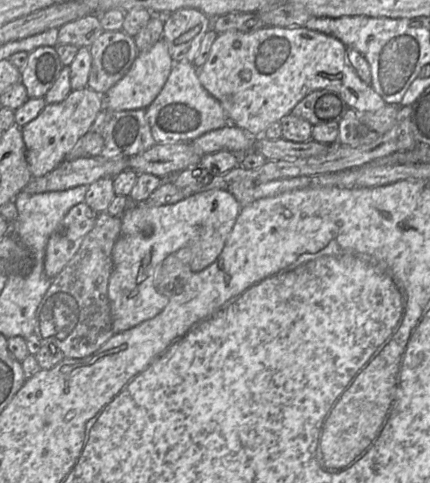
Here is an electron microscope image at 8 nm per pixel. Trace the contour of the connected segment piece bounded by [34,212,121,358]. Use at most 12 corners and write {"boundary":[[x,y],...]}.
{"boundary":[[98,213],[52,280],[34,335],[84,358],[115,333],[108,283],[121,220]]}

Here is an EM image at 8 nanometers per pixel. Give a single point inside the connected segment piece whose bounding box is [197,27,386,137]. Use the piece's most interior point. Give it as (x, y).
(258, 77)

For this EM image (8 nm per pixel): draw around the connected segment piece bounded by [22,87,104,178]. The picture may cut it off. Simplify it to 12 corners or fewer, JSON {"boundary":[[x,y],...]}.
{"boundary":[[85,87],[24,125],[32,178],[90,131],[104,95]]}

